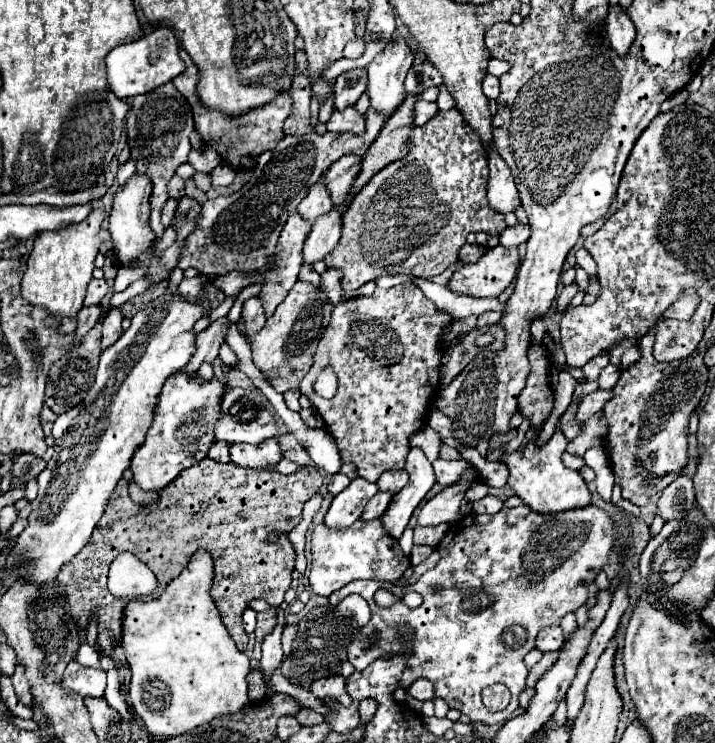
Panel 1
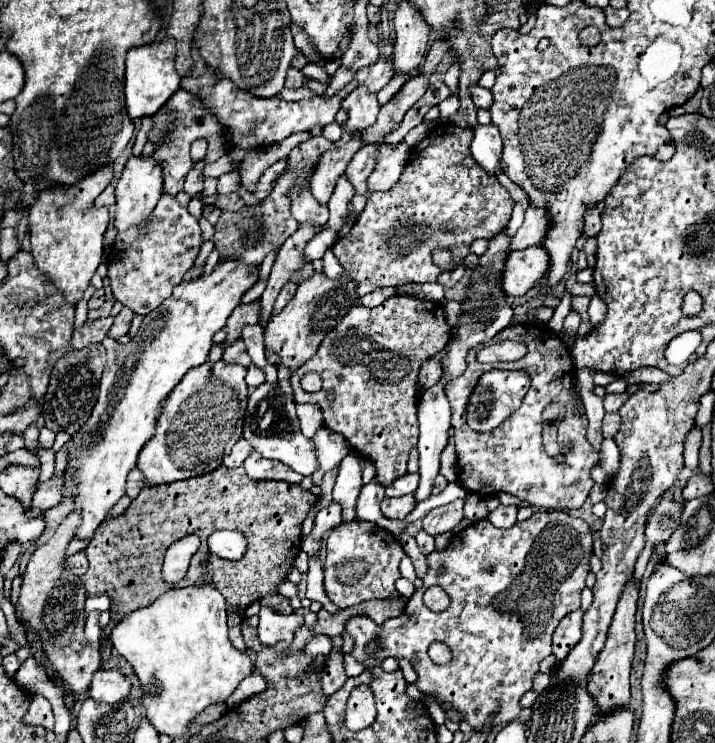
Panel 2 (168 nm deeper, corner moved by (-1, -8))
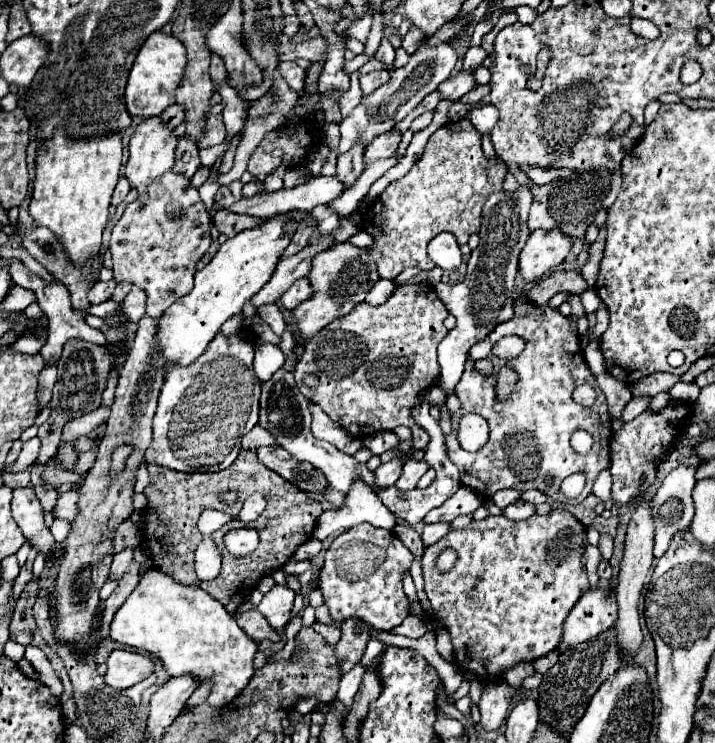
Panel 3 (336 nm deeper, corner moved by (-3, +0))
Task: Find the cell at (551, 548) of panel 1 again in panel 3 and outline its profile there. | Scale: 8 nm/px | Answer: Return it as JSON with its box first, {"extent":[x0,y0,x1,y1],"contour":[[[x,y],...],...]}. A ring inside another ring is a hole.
{"extent":[422,508,590,682],"contour":[[[556,508],[552,510],[552,514],[548,516],[532,516],[528,520],[520,520],[520,522],[512,522],[508,520],[506,516],[488,516],[486,520],[472,520],[466,528],[462,530],[450,530],[440,542],[432,544],[430,548],[426,548],[424,556],[422,556],[422,568],[424,568],[424,582],[426,582],[426,594],[428,594],[428,600],[430,604],[434,606],[436,614],[442,618],[444,624],[448,624],[448,632],[452,636],[452,642],[454,642],[454,656],[456,656],[456,664],[460,664],[462,668],[466,668],[468,672],[474,672],[476,676],[480,678],[488,678],[488,682],[496,680],[496,678],[502,678],[502,670],[518,664],[518,662],[532,662],[536,658],[542,658],[546,656],[548,652],[556,650],[558,644],[560,644],[560,638],[562,638],[562,624],[566,620],[566,616],[570,614],[570,610],[574,608],[574,604],[578,602],[578,598],[590,588],[588,584],[588,576],[586,576],[586,566],[584,566],[584,536],[582,536],[582,526],[580,522],[566,510],[562,508]],[[446,548],[452,548],[456,550],[458,554],[458,560],[456,564],[448,570],[448,572],[440,572],[436,568],[436,558],[442,550]]]}

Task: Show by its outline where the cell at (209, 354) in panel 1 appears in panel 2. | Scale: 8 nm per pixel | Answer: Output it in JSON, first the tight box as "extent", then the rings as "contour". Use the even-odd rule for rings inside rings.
{"extent":[222,302,258,350],"contour":[[[258,302],[238,306],[226,322],[226,340],[222,342],[222,348],[226,350],[228,346],[232,346],[232,342],[240,336],[244,324],[256,324],[256,322],[258,322]]]}

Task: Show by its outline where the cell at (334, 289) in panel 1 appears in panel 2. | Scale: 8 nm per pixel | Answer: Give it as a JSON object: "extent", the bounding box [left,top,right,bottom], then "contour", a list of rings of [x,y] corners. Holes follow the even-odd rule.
{"extent":[324,250,346,278],"contour":[[[330,250],[324,254],[324,274],[328,276],[328,278],[340,278],[342,274],[346,274],[344,270],[342,270],[342,264],[334,258],[334,254],[330,254]]]}

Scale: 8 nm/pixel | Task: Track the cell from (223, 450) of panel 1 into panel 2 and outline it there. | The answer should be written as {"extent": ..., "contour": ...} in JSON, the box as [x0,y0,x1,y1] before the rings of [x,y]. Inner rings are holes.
{"extent":[222,440,252,468],"contour":[[[238,440],[238,442],[234,444],[234,450],[232,450],[224,460],[222,460],[222,464],[224,464],[226,468],[238,468],[238,466],[242,466],[242,462],[248,458],[250,452],[252,452],[250,444]]]}

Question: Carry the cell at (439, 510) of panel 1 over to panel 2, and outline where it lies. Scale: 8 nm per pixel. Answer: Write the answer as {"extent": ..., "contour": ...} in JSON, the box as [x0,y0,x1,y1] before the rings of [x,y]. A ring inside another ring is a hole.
{"extent":[422,500,464,536],"contour":[[[454,500],[450,504],[446,504],[446,506],[440,506],[440,508],[430,510],[424,516],[424,520],[422,520],[424,530],[430,536],[438,536],[438,534],[444,534],[444,532],[452,532],[462,522],[462,518],[464,518],[462,506],[464,506],[464,500]]]}

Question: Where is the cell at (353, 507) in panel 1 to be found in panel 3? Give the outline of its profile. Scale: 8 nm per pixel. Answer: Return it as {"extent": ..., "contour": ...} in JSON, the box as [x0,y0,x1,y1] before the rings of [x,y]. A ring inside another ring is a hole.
{"extent":[374,458,402,488],"contour":[[[392,458],[390,462],[380,464],[374,474],[376,474],[376,486],[378,488],[380,486],[392,486],[392,484],[396,484],[396,480],[402,474],[402,462],[398,458]]]}

